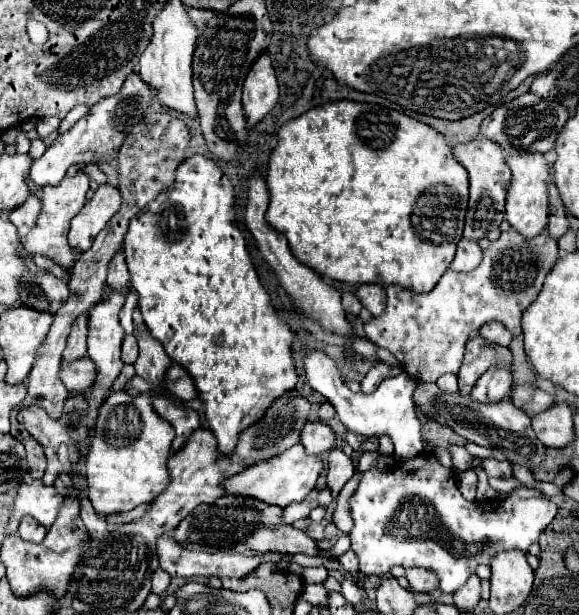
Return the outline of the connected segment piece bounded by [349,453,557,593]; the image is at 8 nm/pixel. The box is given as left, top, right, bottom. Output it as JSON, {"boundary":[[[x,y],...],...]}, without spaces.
{"boundary":[[[421,453],[419,457],[413,457],[413,459],[405,459],[401,463],[397,463],[395,467],[387,469],[387,471],[381,471],[381,469],[371,469],[371,471],[365,471],[361,481],[359,481],[359,487],[357,491],[351,495],[349,499],[349,507],[351,507],[351,515],[353,515],[353,529],[351,529],[351,547],[355,549],[357,557],[359,557],[359,569],[365,573],[365,575],[385,575],[393,565],[401,565],[401,567],[423,567],[423,569],[429,569],[433,571],[437,577],[439,577],[439,589],[441,591],[447,591],[447,593],[453,593],[455,589],[459,589],[461,585],[464,585],[467,579],[477,569],[477,565],[489,565],[491,557],[499,551],[499,549],[521,549],[521,551],[529,551],[529,547],[533,543],[537,543],[539,539],[539,533],[553,521],[553,517],[557,515],[557,505],[549,499],[519,499],[519,497],[507,497],[507,499],[499,499],[499,501],[467,501],[459,489],[457,489],[457,477],[455,477],[455,471],[453,469],[447,469],[443,467],[437,457],[433,453]]]}

